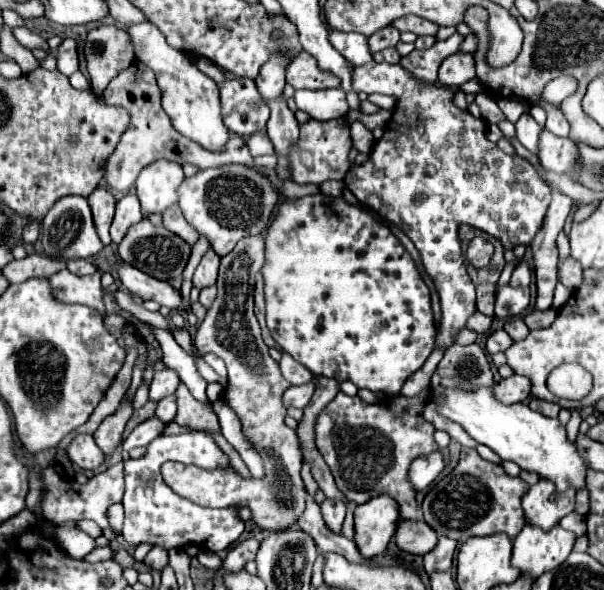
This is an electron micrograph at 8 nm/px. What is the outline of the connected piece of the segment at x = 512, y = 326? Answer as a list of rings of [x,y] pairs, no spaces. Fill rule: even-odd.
[[[515,317],[515,319],[509,319],[507,323],[505,323],[505,327],[503,327],[507,333],[511,333],[511,337],[513,337],[513,341],[519,341],[521,337],[527,337],[527,331],[529,331],[529,327],[525,325],[525,321],[521,319],[521,317]]]

